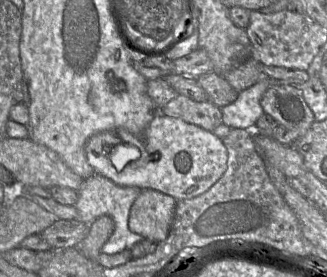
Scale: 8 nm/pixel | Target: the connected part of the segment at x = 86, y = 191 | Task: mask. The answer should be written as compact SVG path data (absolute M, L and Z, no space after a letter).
M94 174L84 179L77 191L78 199L74 206L77 209L78 217L73 220L90 224L100 216L110 216L114 221L114 231L101 247L101 252L109 255L122 252L128 246L134 243L141 243L145 239L141 235L131 232L128 227L130 208L140 192L141 189L138 187L119 186L106 177Z

